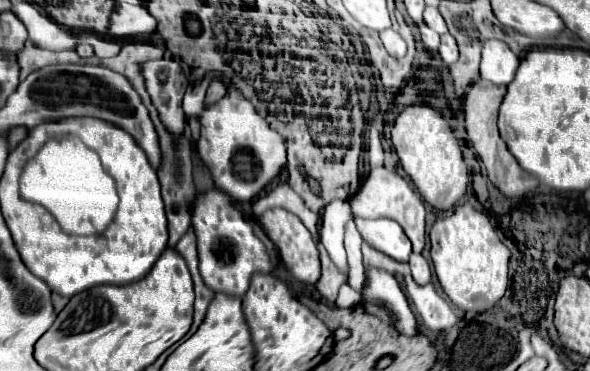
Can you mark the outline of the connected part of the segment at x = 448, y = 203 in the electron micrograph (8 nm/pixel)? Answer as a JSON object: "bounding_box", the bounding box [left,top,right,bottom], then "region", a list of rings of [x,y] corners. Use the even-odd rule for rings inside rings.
{"bounding_box":[391,105,469,211],"region":[[[429,105],[407,107],[395,121],[391,141],[397,149],[401,167],[413,179],[417,191],[429,205],[447,211],[465,195],[465,189],[469,185],[467,165],[449,123],[437,109]]]}

